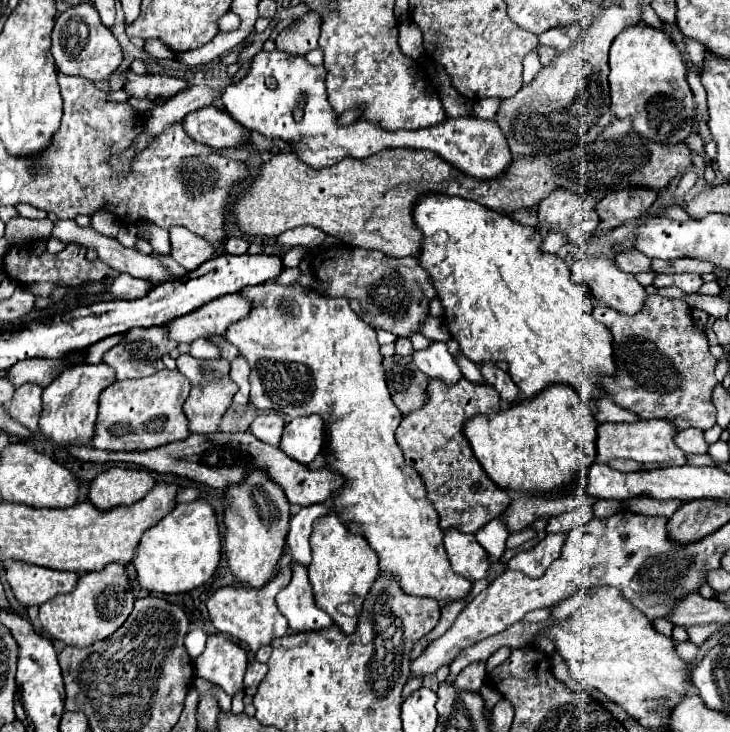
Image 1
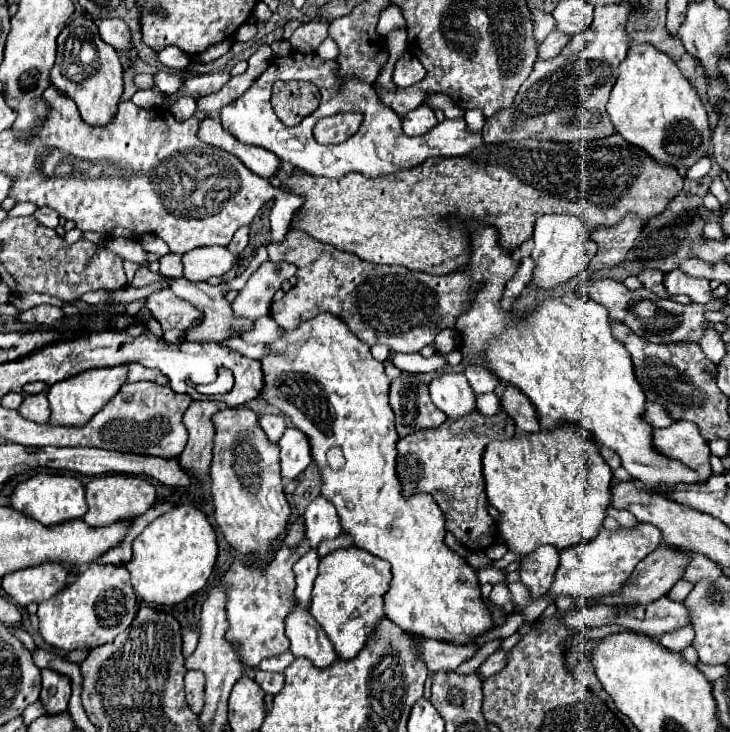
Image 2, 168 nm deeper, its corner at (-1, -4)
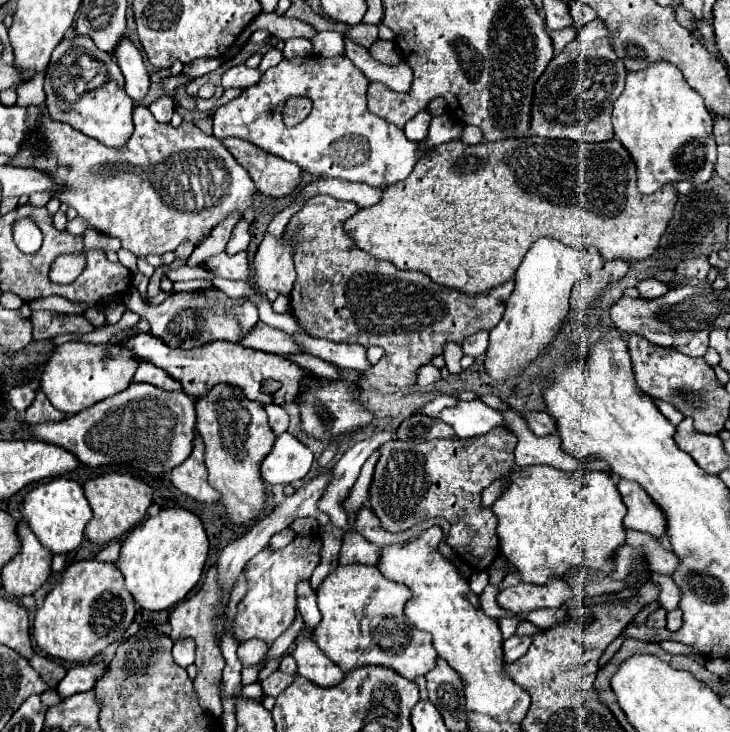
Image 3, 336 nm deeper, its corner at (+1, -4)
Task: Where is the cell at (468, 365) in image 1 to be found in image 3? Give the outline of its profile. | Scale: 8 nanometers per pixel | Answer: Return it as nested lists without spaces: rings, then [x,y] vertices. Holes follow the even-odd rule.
[[[504,409],[500,411],[500,415],[504,415],[504,419],[508,419],[508,423],[512,423],[512,431],[518,437],[514,455],[516,455],[516,465],[536,465],[536,463],[546,463],[552,465],[556,469],[562,471],[576,471],[580,469],[580,461],[574,455],[568,455],[560,443],[558,443],[558,435],[544,435],[544,437],[536,437],[526,421],[512,409]]]

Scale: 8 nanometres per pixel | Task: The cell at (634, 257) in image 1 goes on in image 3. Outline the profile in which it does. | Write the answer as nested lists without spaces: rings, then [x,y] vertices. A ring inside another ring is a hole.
[[[650,277],[650,279],[644,279],[644,281],[638,283],[638,291],[640,291],[640,297],[652,299],[652,297],[664,295],[664,291],[668,291],[668,285],[666,283],[660,283],[654,277]]]

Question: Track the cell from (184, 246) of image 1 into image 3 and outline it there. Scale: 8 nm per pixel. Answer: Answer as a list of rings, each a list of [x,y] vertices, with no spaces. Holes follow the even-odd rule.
[[[222,251],[220,255],[206,259],[202,265],[208,273],[212,273],[216,277],[224,277],[224,279],[246,279],[250,273],[246,253],[228,255],[226,251]]]

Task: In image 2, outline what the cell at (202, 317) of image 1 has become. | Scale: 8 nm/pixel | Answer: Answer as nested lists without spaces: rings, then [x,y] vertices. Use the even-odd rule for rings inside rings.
[[[264,261],[248,279],[248,285],[240,291],[240,295],[232,301],[234,311],[238,315],[246,315],[248,319],[258,319],[270,313],[272,297],[282,287],[284,281],[296,275],[296,267],[292,263],[280,261]]]

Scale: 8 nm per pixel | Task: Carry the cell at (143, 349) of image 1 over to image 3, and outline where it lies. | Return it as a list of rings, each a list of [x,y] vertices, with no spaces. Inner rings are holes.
[[[140,363],[138,365],[138,371],[134,375],[134,381],[144,381],[144,383],[156,385],[160,389],[168,389],[168,391],[178,391],[180,389],[180,383],[178,381],[174,381],[168,373],[160,371],[152,363]]]

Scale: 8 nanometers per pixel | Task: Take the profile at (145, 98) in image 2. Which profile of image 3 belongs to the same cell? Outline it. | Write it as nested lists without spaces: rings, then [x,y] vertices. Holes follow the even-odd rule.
[[[160,97],[154,103],[150,103],[148,109],[158,121],[170,121],[172,113],[174,113],[174,103],[170,97]]]

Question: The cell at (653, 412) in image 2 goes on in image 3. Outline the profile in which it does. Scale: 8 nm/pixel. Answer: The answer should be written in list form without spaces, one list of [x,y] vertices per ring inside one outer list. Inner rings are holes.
[[[656,401],[656,407],[658,407],[658,411],[672,423],[672,425],[678,425],[682,419],[684,419],[684,415],[680,413],[680,411],[676,411],[670,403],[664,403],[664,401]]]

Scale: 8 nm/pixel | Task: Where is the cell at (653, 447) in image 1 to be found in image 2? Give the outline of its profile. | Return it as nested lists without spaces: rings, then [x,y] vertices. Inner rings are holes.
[[[674,421],[666,429],[654,431],[654,447],[672,459],[694,467],[702,479],[712,475],[710,467],[710,447],[708,441],[700,435],[698,427],[690,421]]]

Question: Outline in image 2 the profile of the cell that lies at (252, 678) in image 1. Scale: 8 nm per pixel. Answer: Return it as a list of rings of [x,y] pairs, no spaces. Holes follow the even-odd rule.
[[[256,671],[256,683],[264,689],[264,693],[280,693],[284,687],[284,675],[282,673],[266,673],[266,671]]]

